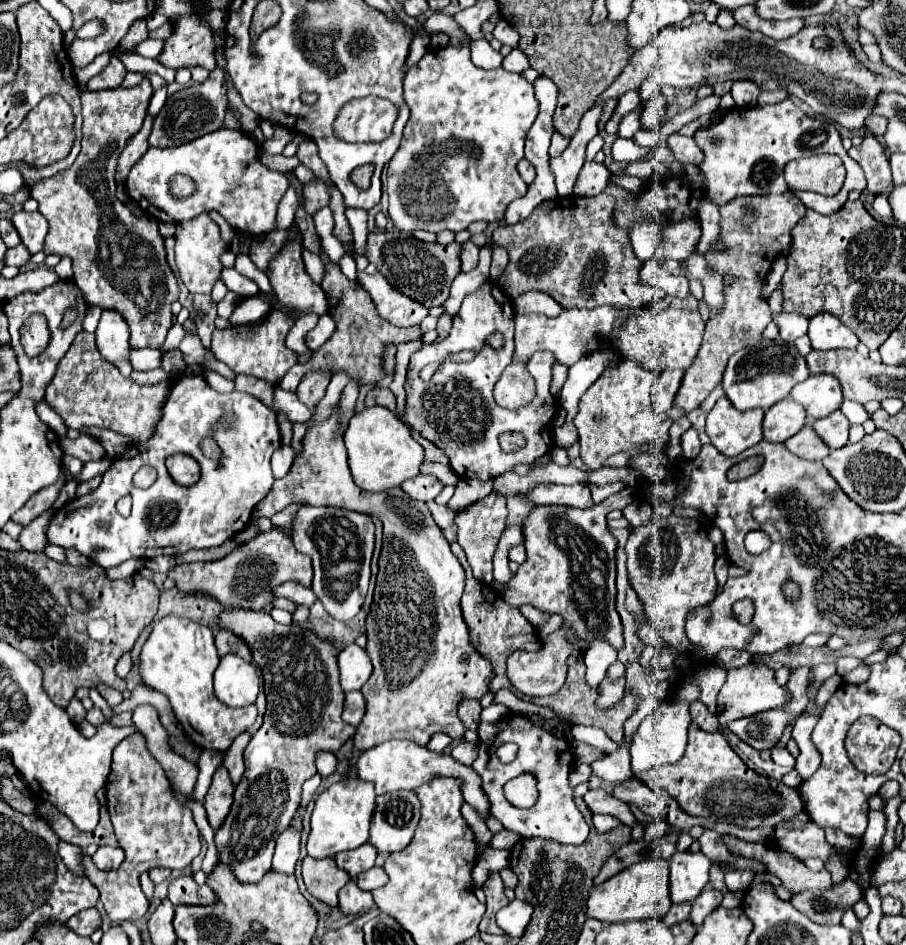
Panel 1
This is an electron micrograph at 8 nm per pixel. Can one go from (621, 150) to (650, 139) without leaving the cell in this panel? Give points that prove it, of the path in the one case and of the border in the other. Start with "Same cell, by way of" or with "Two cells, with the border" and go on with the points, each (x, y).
Two cells, with the border (632, 138), (640, 147), (654, 149)

